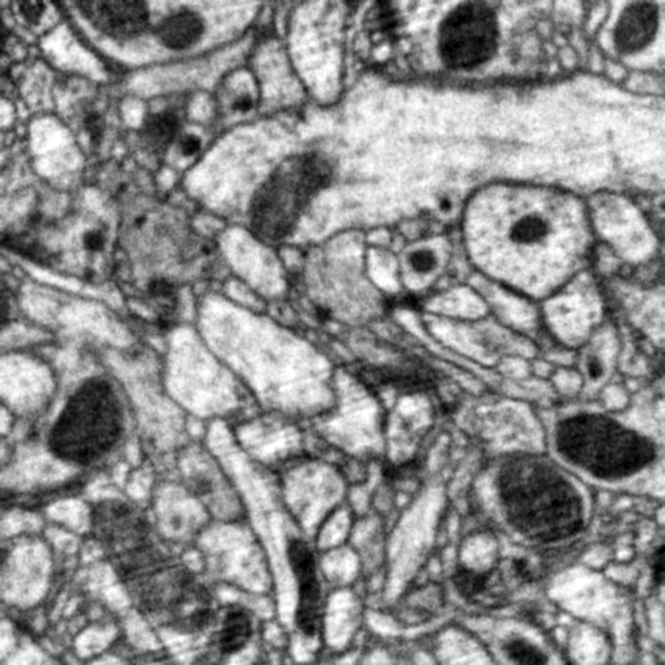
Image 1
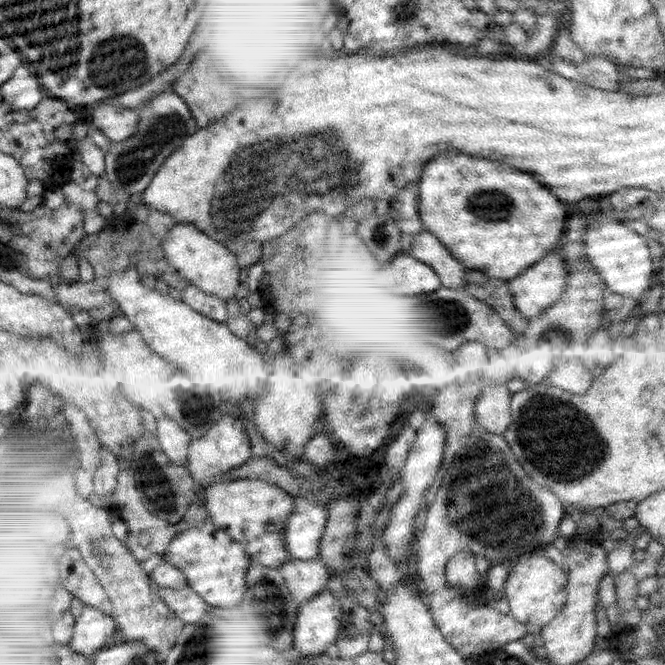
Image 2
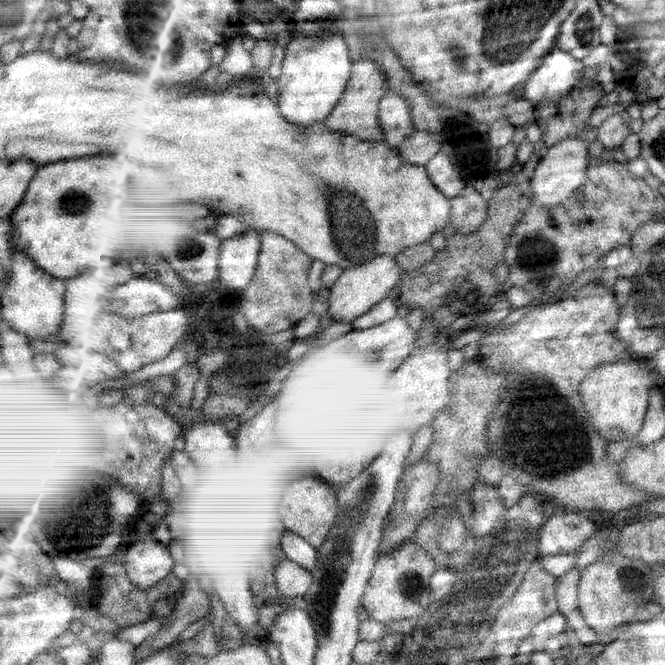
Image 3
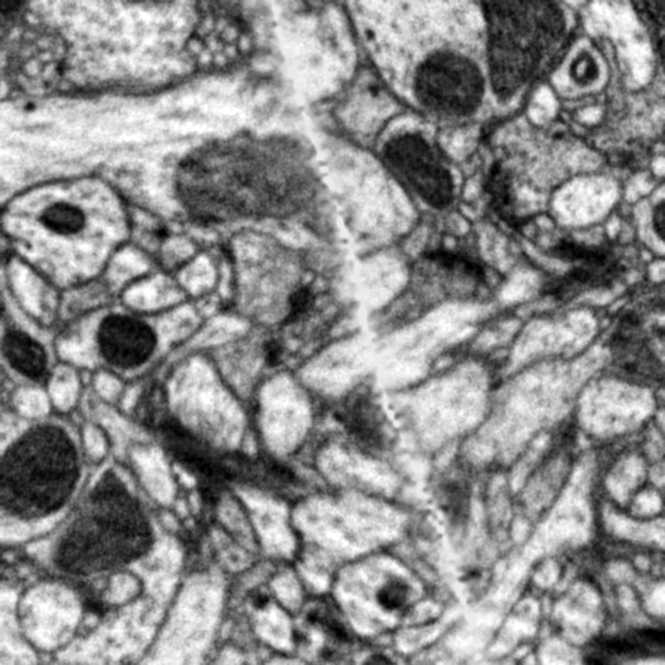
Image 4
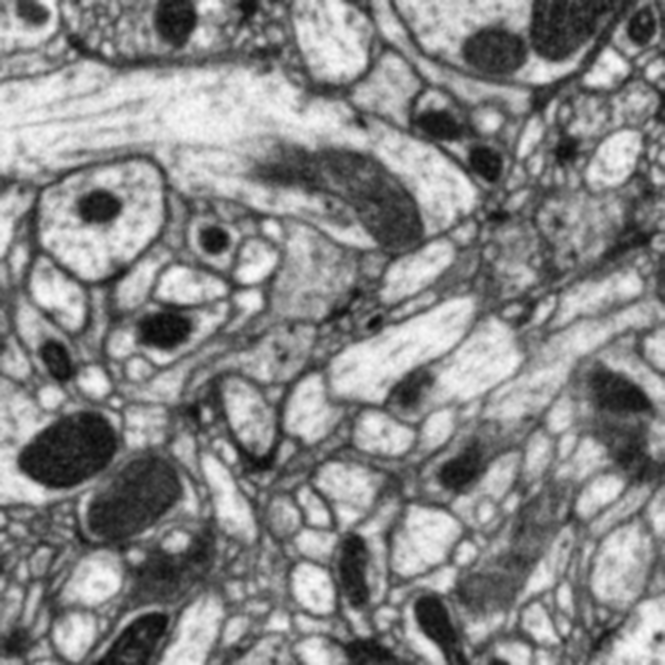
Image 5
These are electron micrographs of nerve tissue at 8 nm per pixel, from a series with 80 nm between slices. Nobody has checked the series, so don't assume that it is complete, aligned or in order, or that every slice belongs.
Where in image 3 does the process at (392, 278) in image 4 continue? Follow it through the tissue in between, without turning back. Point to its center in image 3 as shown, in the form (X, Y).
(355, 291)

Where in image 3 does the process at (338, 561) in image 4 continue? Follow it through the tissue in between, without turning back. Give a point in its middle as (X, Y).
(306, 507)

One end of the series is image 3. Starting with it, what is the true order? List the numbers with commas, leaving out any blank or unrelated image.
3, 1, 5, 2, 4

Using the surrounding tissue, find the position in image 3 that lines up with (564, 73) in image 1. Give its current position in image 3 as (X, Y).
(63, 47)

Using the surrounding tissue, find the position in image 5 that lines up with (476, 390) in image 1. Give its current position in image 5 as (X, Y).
(184, 394)

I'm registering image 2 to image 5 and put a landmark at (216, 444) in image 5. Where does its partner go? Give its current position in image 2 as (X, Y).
(412, 438)

